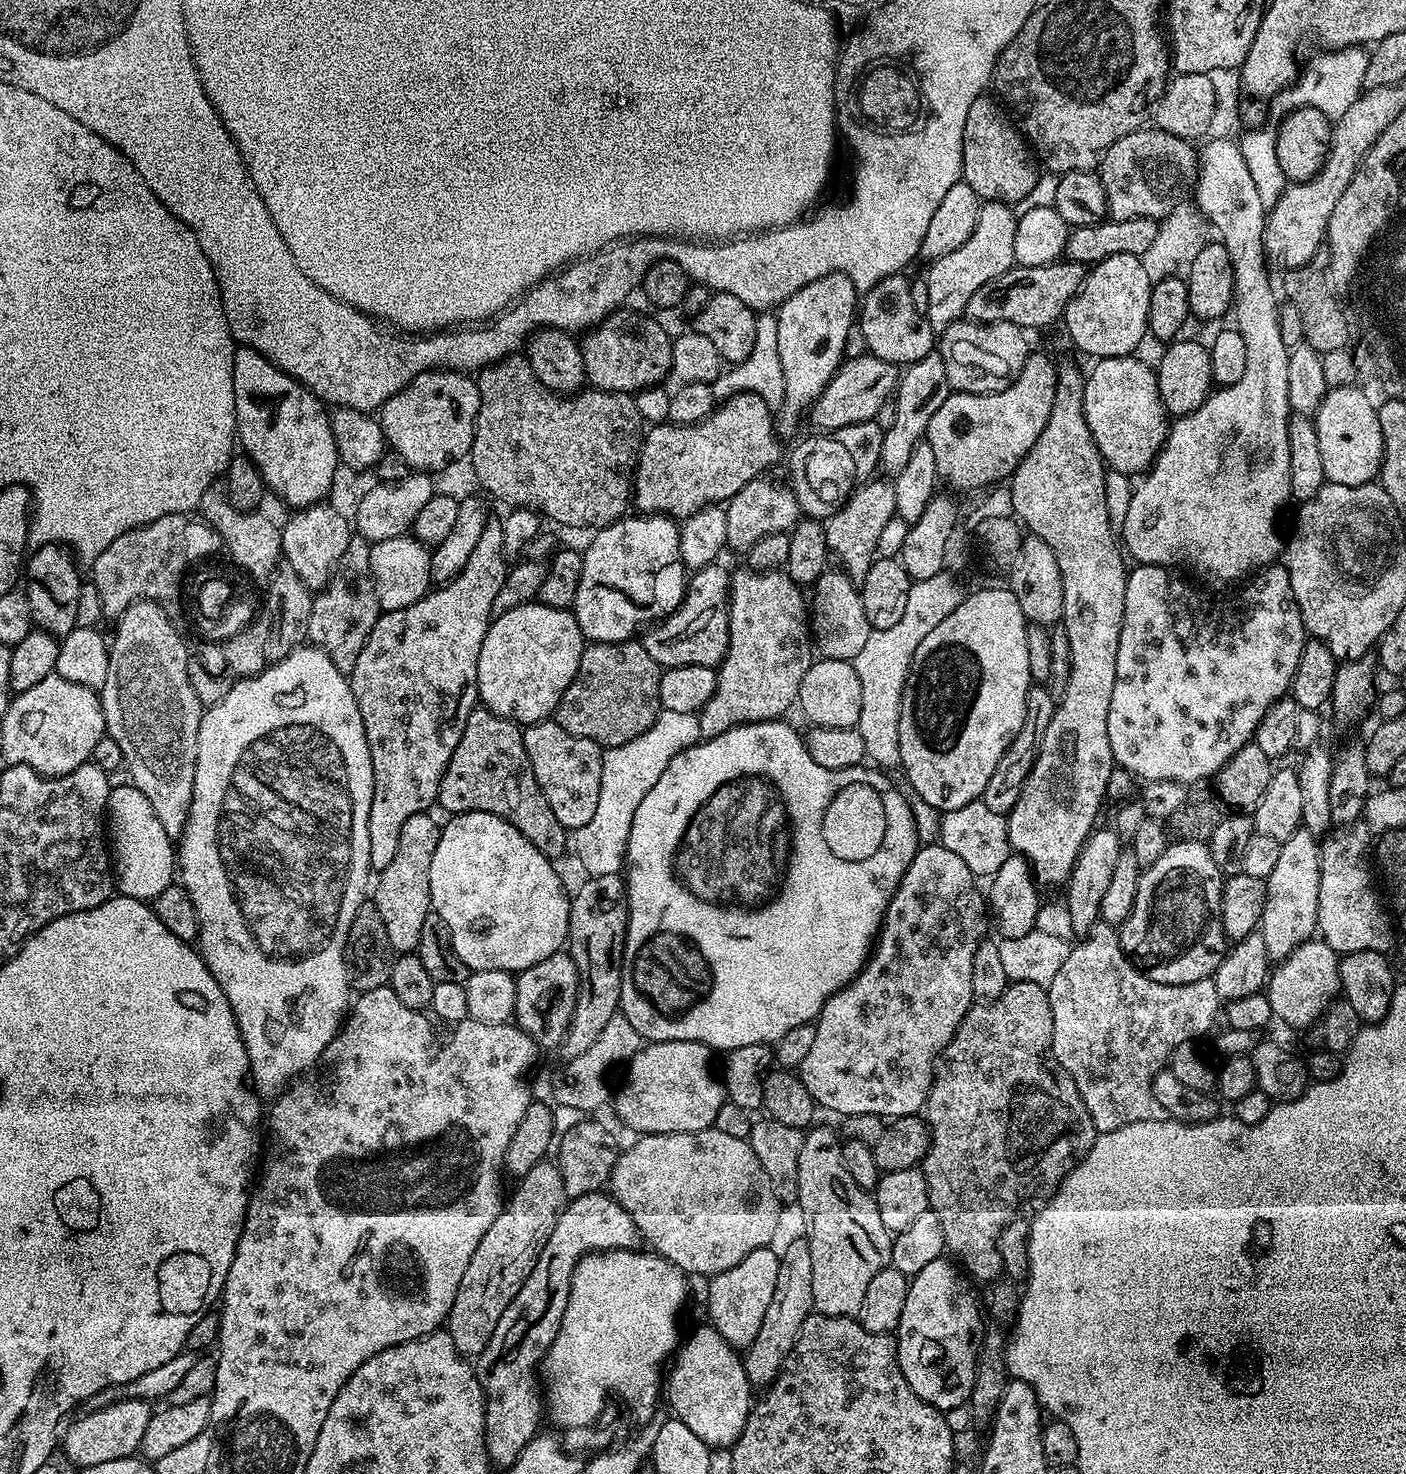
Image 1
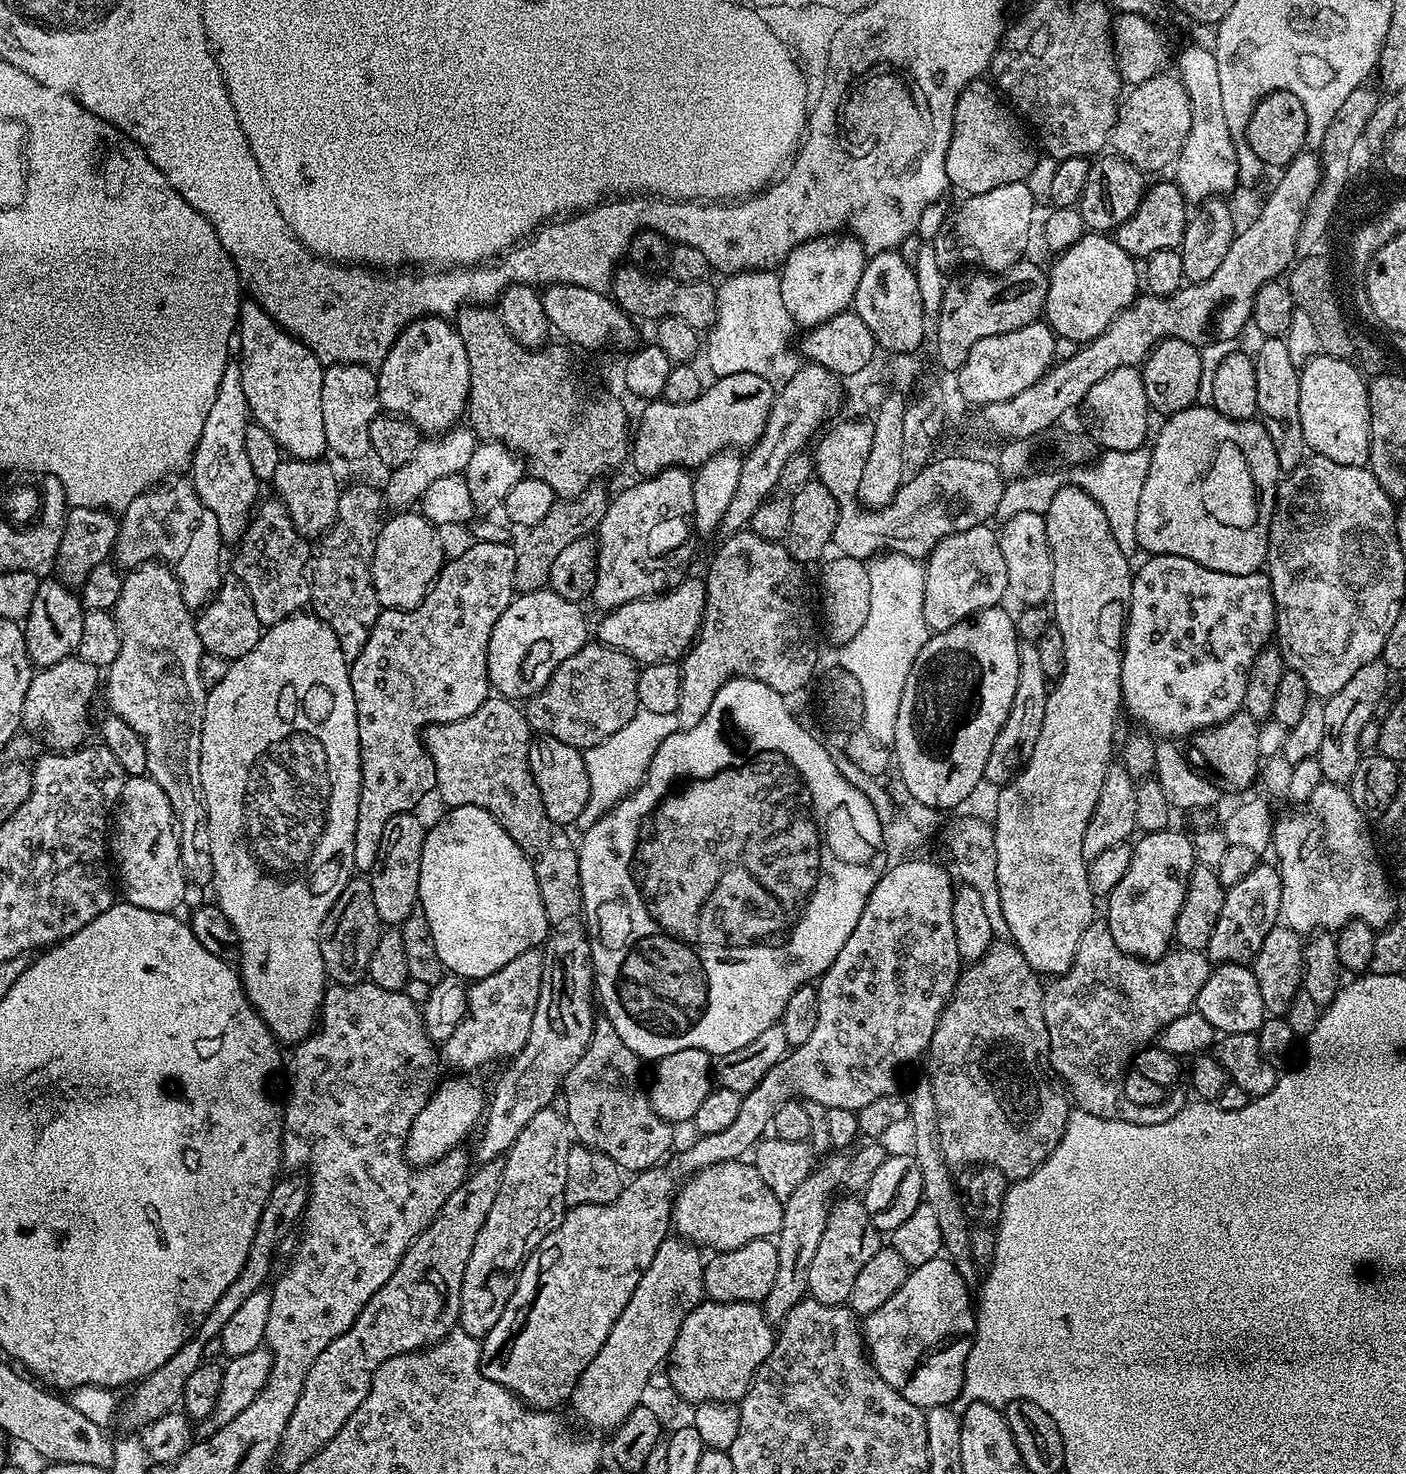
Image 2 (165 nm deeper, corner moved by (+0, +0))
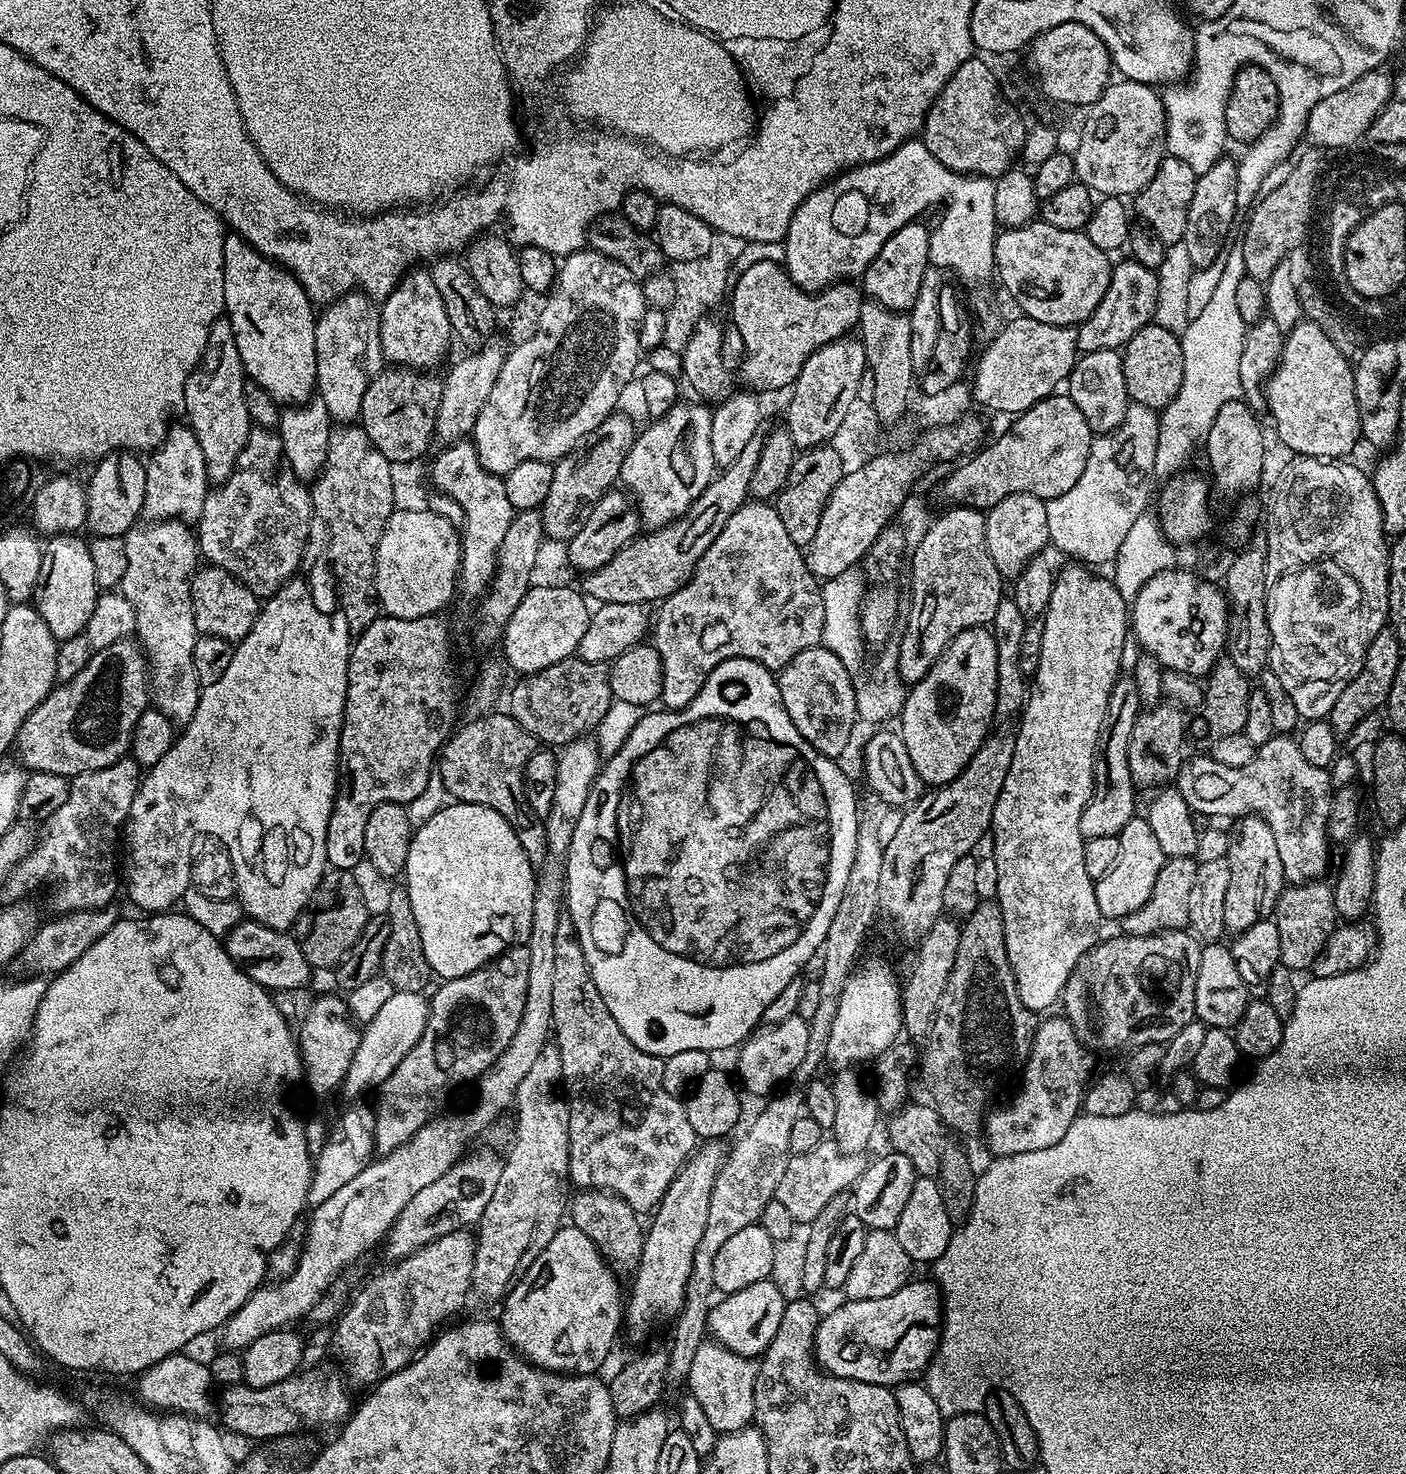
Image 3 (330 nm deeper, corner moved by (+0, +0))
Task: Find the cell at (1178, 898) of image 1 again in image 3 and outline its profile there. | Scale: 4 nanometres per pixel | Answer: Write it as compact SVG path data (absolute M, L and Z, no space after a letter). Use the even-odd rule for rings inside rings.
M1143 815L1132 817L1126 826L1122 826L1118 836L1118 862L1102 878L1094 881L1098 910L1105 921L1123 921L1125 916L1136 912L1146 898L1150 898L1150 890L1154 890L1154 882L1158 878L1158 870L1162 870L1165 862L1162 845L1158 842L1154 830L1150 830L1150 822Z

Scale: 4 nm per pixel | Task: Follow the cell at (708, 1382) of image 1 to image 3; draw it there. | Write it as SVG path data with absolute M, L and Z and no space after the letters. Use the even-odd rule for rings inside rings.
M769 1278L745 1286L743 1290L721 1295L720 1301L708 1312L711 1339L740 1356L756 1358L764 1353L774 1334L778 1334L778 1322L782 1322L786 1303L786 1295L774 1281L775 1279Z

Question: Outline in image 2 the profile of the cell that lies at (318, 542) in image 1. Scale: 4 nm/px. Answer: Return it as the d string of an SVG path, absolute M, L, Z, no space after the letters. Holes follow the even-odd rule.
M324 458L318 460L281 459L278 470L274 470L271 487L276 487L275 495L286 506L290 522L305 538L319 538L332 527L338 514L338 498L342 484Z

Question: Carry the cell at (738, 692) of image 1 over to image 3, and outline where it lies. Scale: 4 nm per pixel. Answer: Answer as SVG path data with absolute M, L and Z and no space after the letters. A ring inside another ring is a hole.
M745 502L730 522L722 526L722 534L710 542L710 550L702 554L694 574L684 586L659 601L654 612L650 636L662 658L662 694L659 703L665 709L687 706L702 690L706 678L722 662L730 658L746 658L779 673L802 650L817 647L822 641L824 594L817 577L808 568L805 553L786 534L778 510L768 502Z

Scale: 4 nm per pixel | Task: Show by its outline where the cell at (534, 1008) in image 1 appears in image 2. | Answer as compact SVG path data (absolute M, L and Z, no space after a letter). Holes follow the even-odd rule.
M531 948L518 954L514 962L506 962L502 970L468 984L468 1012L442 1044L442 1060L445 1065L454 1064L458 1070L472 1070L468 1068L476 1068L479 1064L492 1064L503 1056L511 1058L523 1050L526 1038L530 1038L530 1022L534 1022L534 1010L538 1006L543 957L544 953L540 948Z

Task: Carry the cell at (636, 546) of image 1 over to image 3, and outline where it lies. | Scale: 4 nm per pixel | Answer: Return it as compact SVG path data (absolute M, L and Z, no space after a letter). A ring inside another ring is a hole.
M704 402L695 403L673 403L672 409L655 417L649 428L640 428L622 462L619 483L625 484L640 513L640 524L648 530L679 518L706 490L714 475L716 467L710 454L712 408Z

